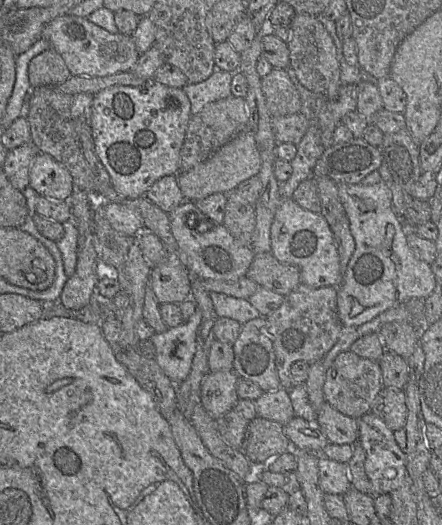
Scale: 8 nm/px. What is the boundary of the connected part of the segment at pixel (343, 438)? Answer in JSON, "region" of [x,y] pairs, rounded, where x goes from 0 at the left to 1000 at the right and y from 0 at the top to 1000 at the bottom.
{"region":[[[740,766],[717,787],[717,804],[747,844],[801,846],[810,838],[808,798],[769,787]]]}

